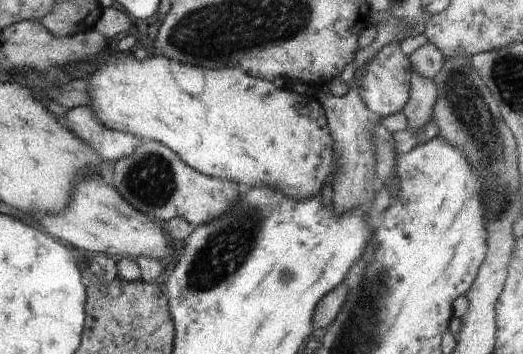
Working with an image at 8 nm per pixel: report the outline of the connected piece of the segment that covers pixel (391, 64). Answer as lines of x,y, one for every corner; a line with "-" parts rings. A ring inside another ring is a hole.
391,42
383,46
365,67
360,82
360,94
373,116
382,118
401,113
410,98
410,77
412,75
410,74
410,61
401,51
400,44

